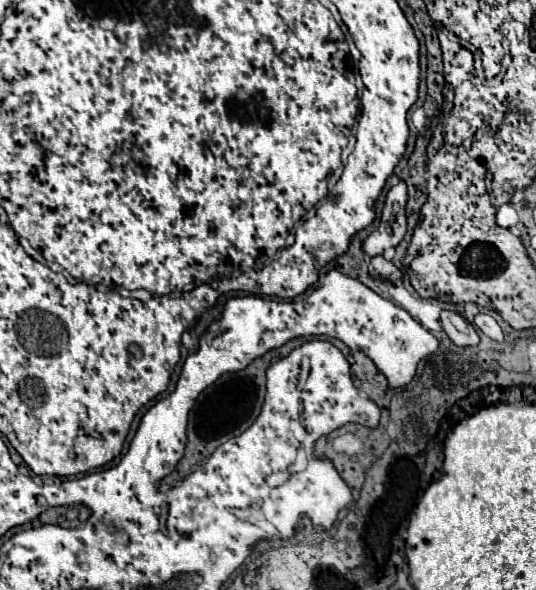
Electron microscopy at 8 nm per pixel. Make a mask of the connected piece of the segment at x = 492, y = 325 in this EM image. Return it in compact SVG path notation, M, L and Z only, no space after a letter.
M478 314L474 318L474 326L480 328L486 336L490 336L492 340L496 342L504 342L504 336L502 336L502 328L498 326L498 322L490 316L490 314Z

